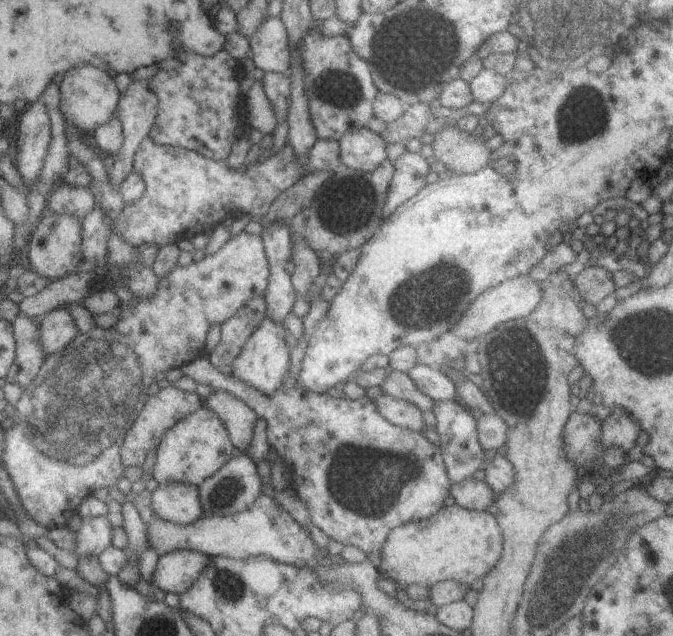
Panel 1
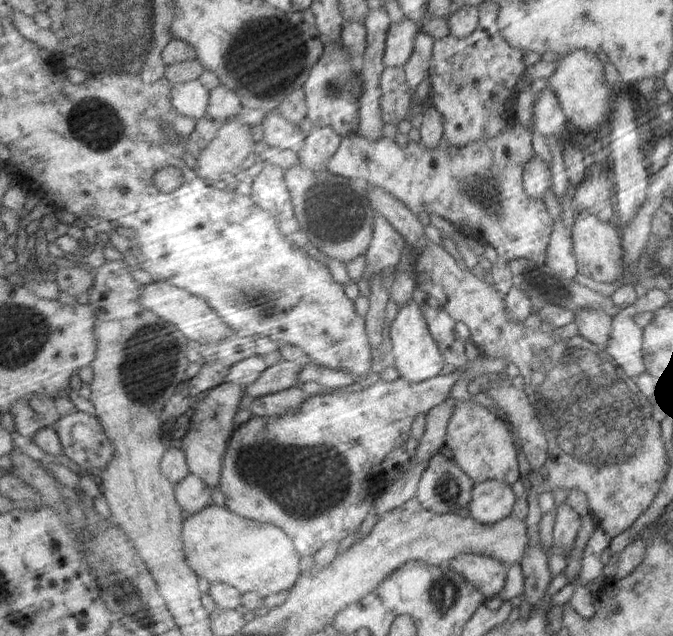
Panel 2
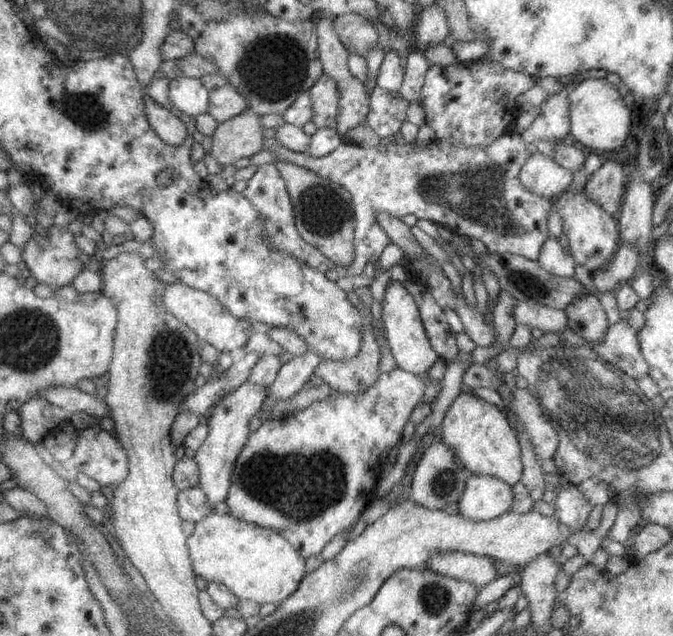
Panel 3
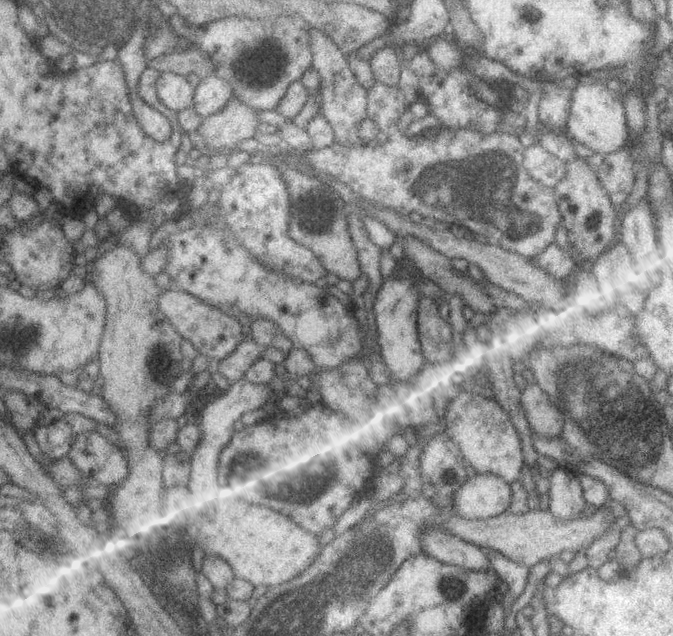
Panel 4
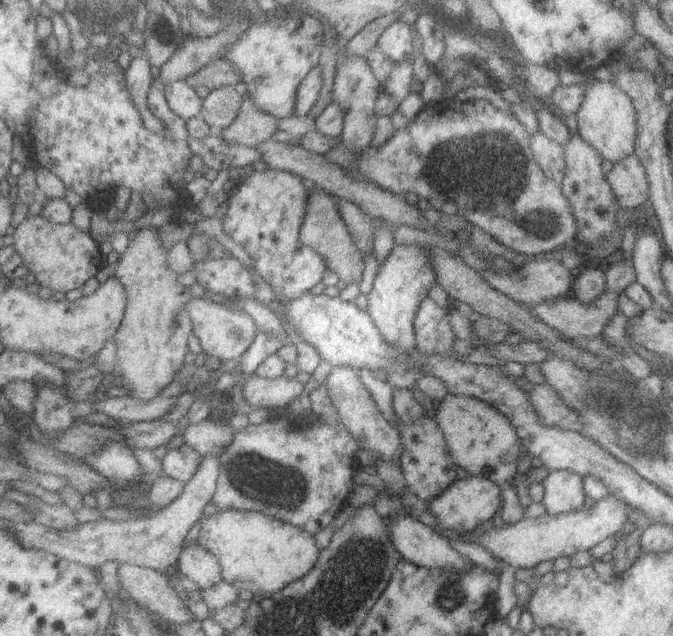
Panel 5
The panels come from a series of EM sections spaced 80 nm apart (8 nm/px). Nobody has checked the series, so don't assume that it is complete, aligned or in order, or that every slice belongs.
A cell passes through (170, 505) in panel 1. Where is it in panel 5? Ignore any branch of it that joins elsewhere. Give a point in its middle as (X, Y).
(464, 507)

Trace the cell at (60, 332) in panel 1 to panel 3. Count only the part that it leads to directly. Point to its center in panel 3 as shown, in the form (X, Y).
(586, 317)

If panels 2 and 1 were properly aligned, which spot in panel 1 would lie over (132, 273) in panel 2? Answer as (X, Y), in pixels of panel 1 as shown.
(538, 271)

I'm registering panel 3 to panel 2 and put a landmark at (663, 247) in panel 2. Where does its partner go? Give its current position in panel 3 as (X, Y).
(666, 243)

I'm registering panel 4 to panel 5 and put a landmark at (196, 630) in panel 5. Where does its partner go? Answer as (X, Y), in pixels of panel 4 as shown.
(211, 629)

